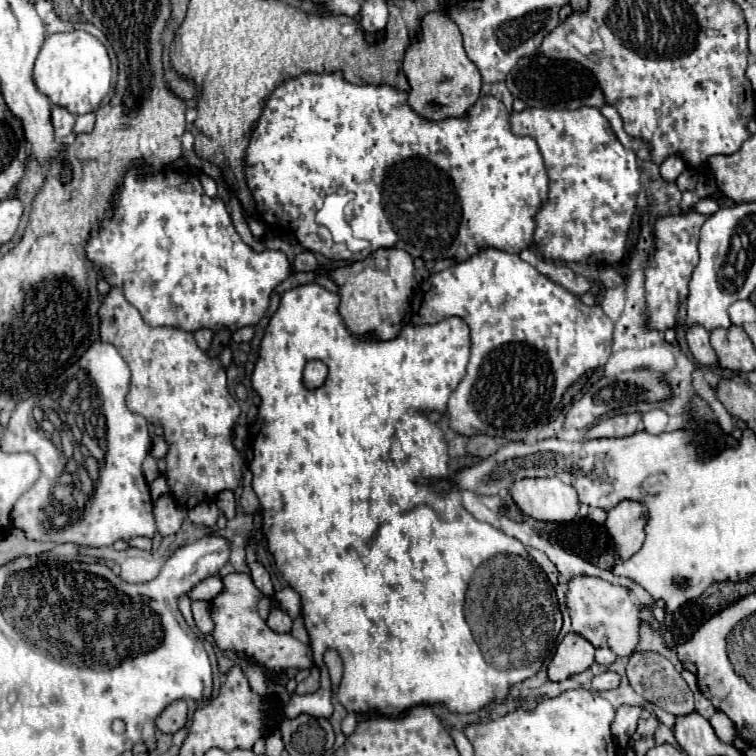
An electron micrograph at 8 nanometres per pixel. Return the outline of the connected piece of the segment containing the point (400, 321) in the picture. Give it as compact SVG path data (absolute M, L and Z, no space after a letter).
M381 248L361 262L329 270L327 276L337 284L337 294L341 298L339 314L345 328L355 338L377 338L383 342L397 338L407 320L415 286L413 258L405 250Z

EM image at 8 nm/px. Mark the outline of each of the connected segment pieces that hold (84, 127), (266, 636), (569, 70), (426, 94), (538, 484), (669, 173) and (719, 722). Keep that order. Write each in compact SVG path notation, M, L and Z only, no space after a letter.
M81 114L77 116L77 124L75 124L75 134L83 134L83 132L89 132L93 130L93 124L95 124L95 114Z
M227 574L223 580L223 592L211 600L211 618L215 622L213 638L219 650L233 650L244 653L250 660L255 660L273 677L277 678L281 672L290 668L310 669L313 660L311 652L305 644L301 644L291 634L277 634L273 632L265 620L257 612L257 604L263 594L255 588L249 574Z
M529 56L521 58L517 66L507 74L507 88L515 98L521 98L527 106L535 108L565 108L573 110L579 106L595 106L603 108L605 96L595 80L595 76L577 62L551 60L545 56Z
M429 12L421 20L421 38L413 42L403 60L403 72L409 80L409 108L429 122L463 118L477 102L481 92L481 74L467 58L461 32L445 12Z
M523 478L511 488L515 504L531 518L573 522L579 518L579 498L573 486L559 478Z
M671 154L669 158L665 158L665 162L661 162L661 176L667 182L675 182L675 178L679 176L687 168L687 162L679 156L679 154Z
M715 712L713 718L709 718L709 722L711 722L715 734L717 734L723 742L727 742L727 744L733 742L733 738L735 738L735 726L733 726L733 722L729 720L727 714Z

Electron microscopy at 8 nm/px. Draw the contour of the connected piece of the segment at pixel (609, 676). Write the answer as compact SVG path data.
M601 672L601 674L597 674L595 678L593 678L593 682L591 682L591 688L593 690L613 690L613 688L617 688L619 686L619 676L615 674L615 672Z

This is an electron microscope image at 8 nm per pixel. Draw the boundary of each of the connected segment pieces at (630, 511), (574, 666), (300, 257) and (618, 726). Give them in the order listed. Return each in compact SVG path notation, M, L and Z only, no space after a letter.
M623 500L619 506L607 512L605 528L613 538L613 546L619 558L631 558L645 540L647 508L639 502Z
M575 632L567 634L561 640L561 644L549 664L549 680L565 680L573 674L585 672L587 668L593 666L593 662L595 662L593 656L595 656L595 648L589 640L581 638Z
M305 250L305 252L301 252L301 254L297 254L297 256L295 256L293 268L295 268L297 272L313 272L313 270L319 270L321 266L319 266L317 256L315 256L313 252Z
M621 706L615 712L615 718L611 722L611 734L615 738L615 742L625 748L629 738L633 736L635 728L637 728L637 720L639 720L641 708L633 708L633 706Z

